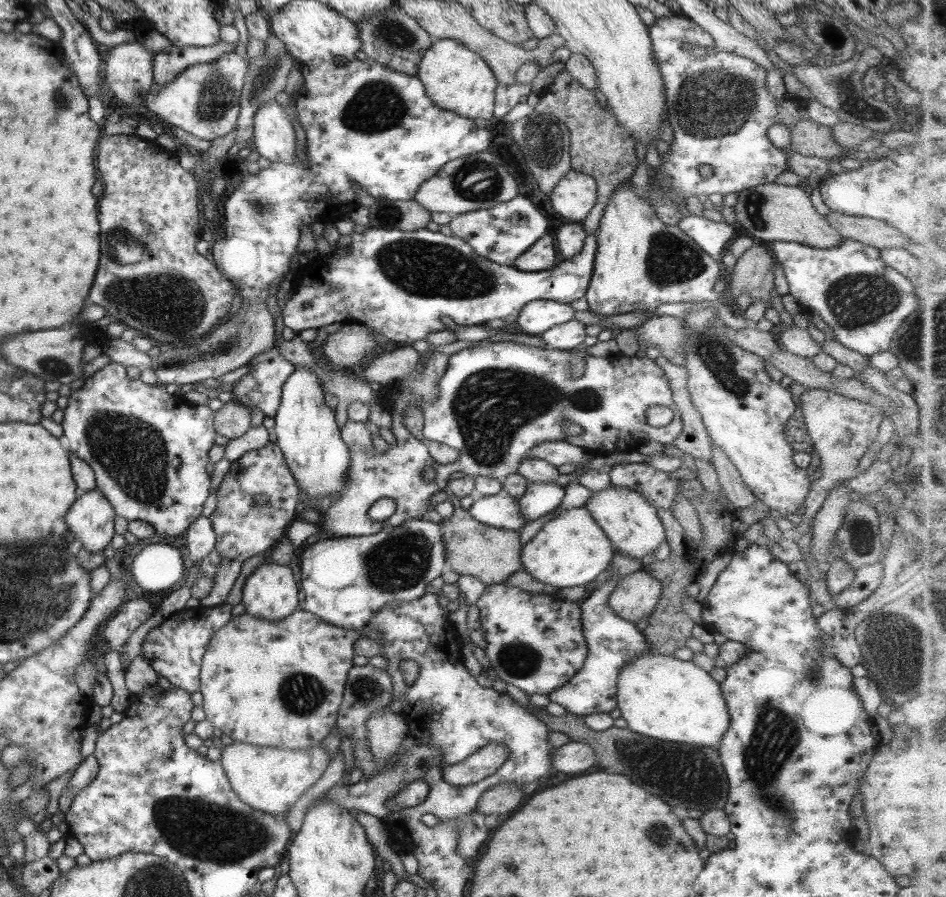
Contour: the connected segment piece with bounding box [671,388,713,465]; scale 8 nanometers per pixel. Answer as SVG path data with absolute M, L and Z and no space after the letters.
M687 388L674 390L673 402L680 411L682 417L682 432L671 445L678 450L690 454L693 459L713 465L711 438L704 426L700 412L691 404Z

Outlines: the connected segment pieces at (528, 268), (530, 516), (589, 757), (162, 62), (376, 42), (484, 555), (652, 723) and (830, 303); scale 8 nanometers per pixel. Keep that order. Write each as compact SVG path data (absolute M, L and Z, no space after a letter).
M546 234L537 240L524 254L514 260L514 266L522 272L540 272L552 269L556 264L554 238Z
M529 482L524 495L519 498L520 514L527 522L538 520L560 506L565 488L554 482Z
M568 741L552 751L552 766L564 774L586 773L589 768L598 764L597 760L594 748L586 743Z
M220 41L218 44L207 47L174 46L168 52L160 52L154 57L153 79L156 84L166 86L178 74L182 74L188 66L215 61L220 56L235 52L236 43Z
M396 2L392 4L388 12L356 21L356 27L358 27L358 37L360 37L360 50L364 54L389 69L408 76L418 74L424 53L434 43L434 39L428 32L416 20L410 18Z
M454 508L452 516L440 524L445 546L447 569L460 576L475 576L485 585L500 584L516 570L522 569L520 533L486 526L474 520L468 510Z
M650 649L646 654L632 658L620 670L617 689L616 707L620 709L620 716L626 719L628 728L650 738L664 740L664 742L682 742L682 744L718 748L724 732L730 726L730 715L728 715L728 707L720 683L692 661L680 660L672 655L656 654Z
M844 239L840 245L828 249L818 249L794 241L770 242L768 247L779 261L789 284L789 293L803 308L802 312L818 312L820 318L834 331L834 338L845 348L871 358L874 354L888 351L895 331L902 322L918 308L922 292L917 284L900 274L880 257L880 249L862 244L856 240Z

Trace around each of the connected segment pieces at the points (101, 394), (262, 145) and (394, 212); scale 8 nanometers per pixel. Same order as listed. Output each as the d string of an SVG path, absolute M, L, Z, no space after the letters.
M108 362L84 381L84 387L70 393L64 419L63 435L70 446L70 457L82 459L94 471L97 488L108 498L114 512L128 521L138 520L154 526L156 534L178 536L201 515L202 505L210 496L210 474L206 470L208 453L214 438L215 412L206 406L189 404L166 391L159 384L151 386L140 379L127 378L127 367Z
M276 99L266 102L254 114L251 147L271 162L293 164L296 160L296 132L291 118Z
M377 198L368 207L369 228L414 231L426 227L430 222L430 211L412 200L388 200Z

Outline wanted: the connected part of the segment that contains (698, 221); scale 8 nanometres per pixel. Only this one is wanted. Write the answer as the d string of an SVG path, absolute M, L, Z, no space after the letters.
M690 215L682 217L678 228L686 233L706 254L715 261L721 260L727 245L731 244L738 227L724 221L712 221L705 217Z

